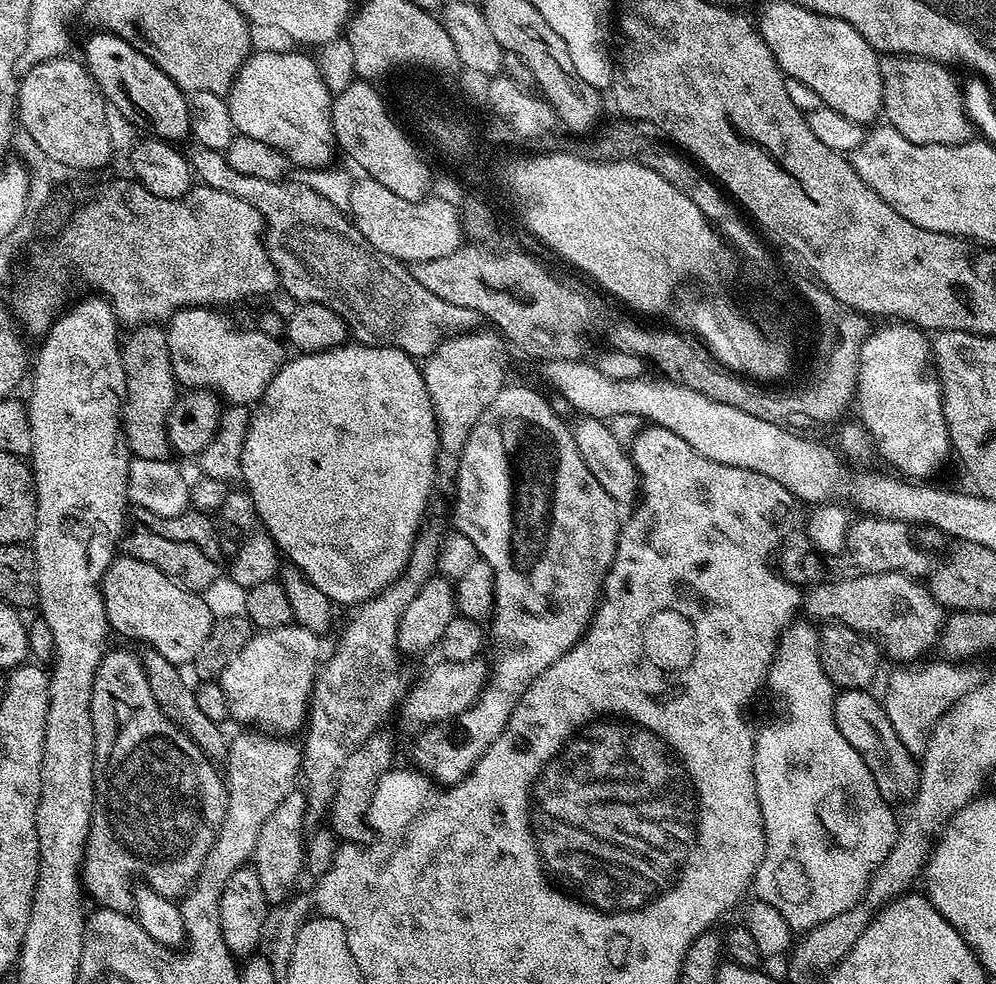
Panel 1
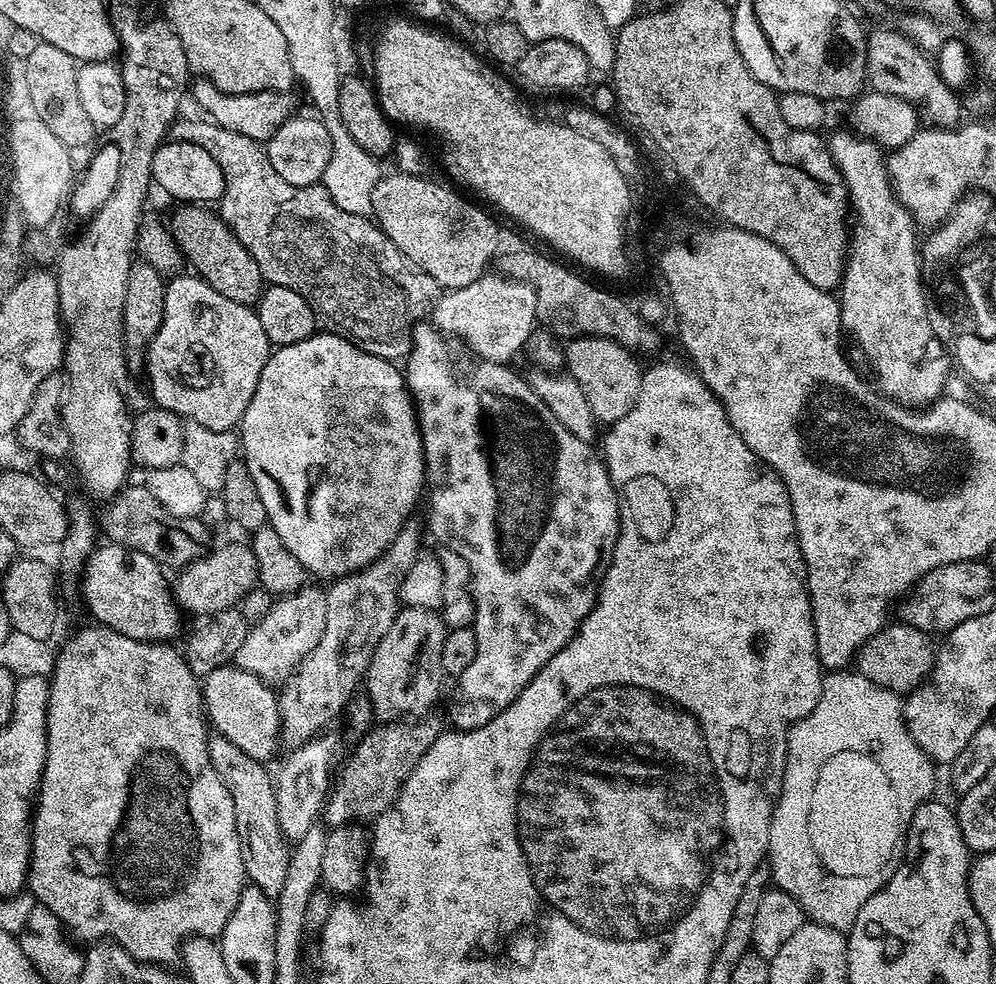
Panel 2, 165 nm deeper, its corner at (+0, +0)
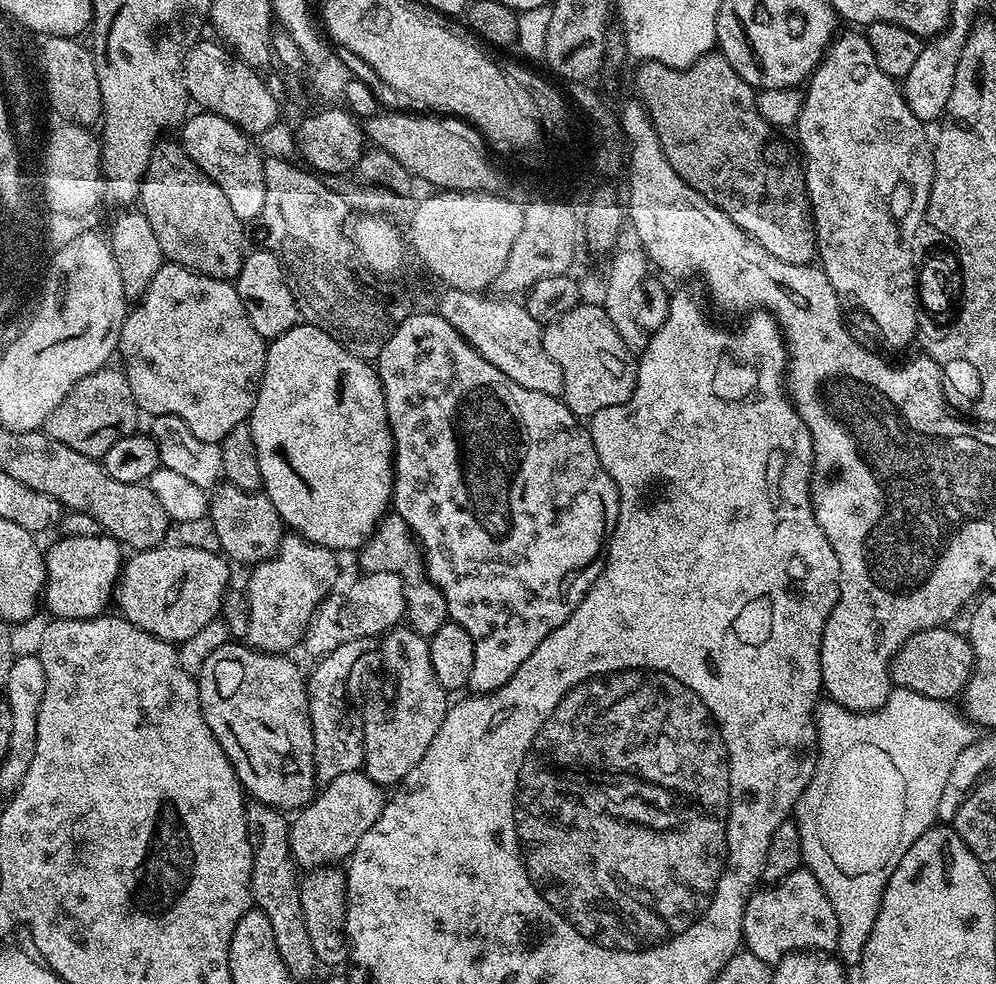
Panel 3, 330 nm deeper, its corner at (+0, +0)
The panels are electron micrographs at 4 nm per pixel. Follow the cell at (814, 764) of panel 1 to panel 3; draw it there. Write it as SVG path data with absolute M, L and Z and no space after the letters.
M893 687L889 692L886 702L878 710L873 712L851 712L835 704L833 700L825 699L816 706L816 769L812 772L810 782L806 790L800 795L799 802L794 809L794 819L798 830L802 834L802 858L804 859L803 867L818 878L826 898L830 898L830 906L834 906L834 914L838 918L838 956L845 965L859 965L862 954L866 950L866 942L870 938L870 930L874 930L874 922L878 918L880 903L884 897L886 886L890 882L890 874L902 862L906 850L926 834L926 830L937 823L936 807L938 798L942 798L942 790L946 786L946 778L950 778L950 766L954 766L958 754L966 750L978 738L977 725L971 723L967 716L963 715L959 707L953 706L947 700L935 700L926 698L922 694L914 694L914 690Z

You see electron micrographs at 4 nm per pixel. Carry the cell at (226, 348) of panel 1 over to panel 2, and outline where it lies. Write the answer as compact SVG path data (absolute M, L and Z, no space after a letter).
M196 274L180 275L173 275L167 281L162 326L146 353L148 388L152 391L151 403L155 407L170 410L185 421L198 422L198 426L230 432L246 414L246 406L250 406L254 390L258 390L258 378L262 378L262 370L268 357L272 355L274 346L266 338L266 330L262 330L262 322L255 307L230 301Z

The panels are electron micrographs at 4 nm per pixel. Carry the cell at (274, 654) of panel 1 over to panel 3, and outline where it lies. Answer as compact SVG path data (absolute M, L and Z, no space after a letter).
M295 534L285 535L280 543L280 548L269 560L261 564L251 565L248 576L246 595L250 602L250 626L246 637L247 643L257 652L274 652L288 654L292 647L299 645L304 638L304 632L312 620L312 615L326 597L333 595L336 584L336 575L340 568L336 565L337 553L331 548L323 548L321 544L312 544L308 540Z

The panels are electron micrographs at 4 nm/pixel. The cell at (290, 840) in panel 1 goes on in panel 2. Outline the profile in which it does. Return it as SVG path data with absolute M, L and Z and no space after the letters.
M325 730L319 736L307 740L305 744L291 749L287 753L288 761L281 766L280 773L275 773L278 825L281 826L281 832L287 841L295 842L306 838L306 830L310 830L310 826L317 823L321 817L334 782L332 763L336 760L336 751L339 748L339 738L332 730Z

